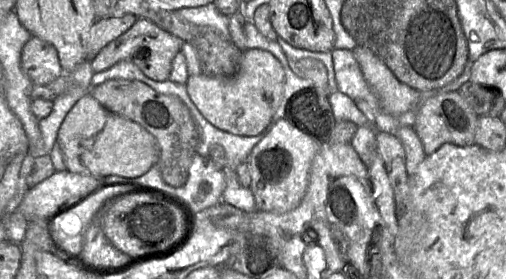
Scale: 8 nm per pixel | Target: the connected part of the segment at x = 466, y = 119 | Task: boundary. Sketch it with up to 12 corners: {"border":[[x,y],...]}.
{"border":[[457,92],[417,110],[413,129],[425,154],[443,144],[475,145],[479,116]]}

